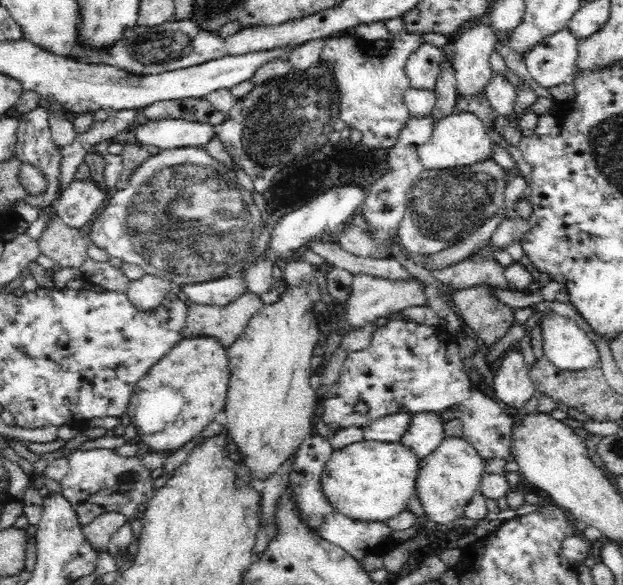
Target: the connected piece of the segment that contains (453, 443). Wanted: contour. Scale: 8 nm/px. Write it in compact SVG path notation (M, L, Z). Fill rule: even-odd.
M447 437L441 444L419 462L416 480L416 495L423 506L424 514L437 524L449 525L463 517L463 510L469 500L478 493L484 475L483 459L464 438Z

